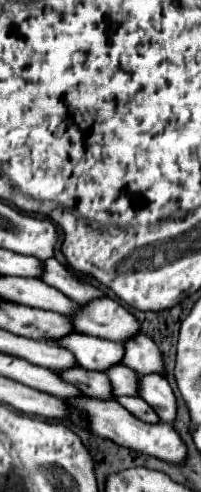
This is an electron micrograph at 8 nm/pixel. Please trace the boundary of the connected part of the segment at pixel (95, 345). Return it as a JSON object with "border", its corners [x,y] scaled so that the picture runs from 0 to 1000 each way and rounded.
{"border":[[[368,677],[328,689],[299,689],[279,701],[328,705],[338,713],[368,713],[388,742],[448,754],[527,758],[547,746],[597,742],[617,726],[607,697],[567,697],[567,693],[527,693],[527,689],[488,689],[408,677]]]}

